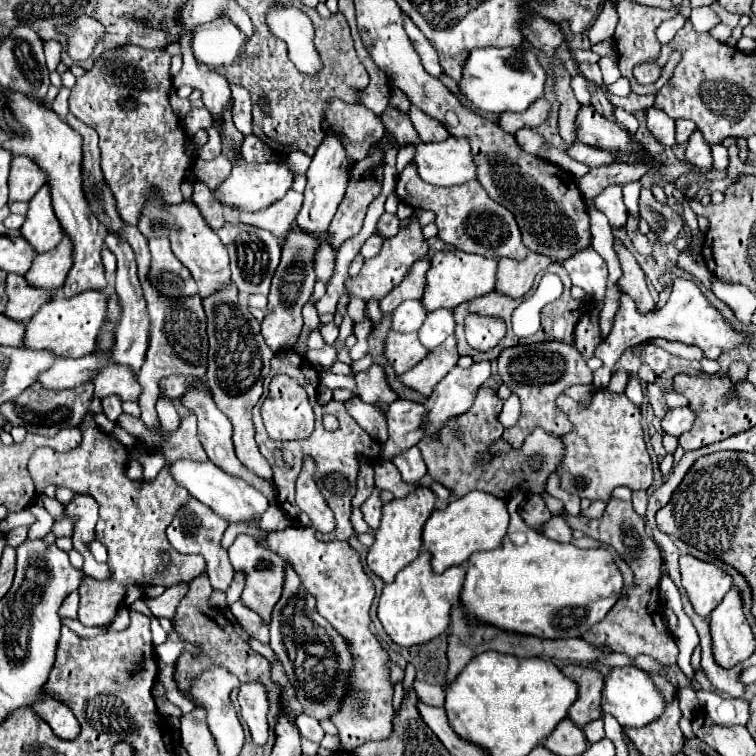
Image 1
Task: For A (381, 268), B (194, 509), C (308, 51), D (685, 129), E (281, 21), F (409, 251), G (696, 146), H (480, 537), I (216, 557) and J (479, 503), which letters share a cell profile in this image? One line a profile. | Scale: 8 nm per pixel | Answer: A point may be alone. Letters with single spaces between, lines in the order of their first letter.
A F
B I
C E
D
G
H J

